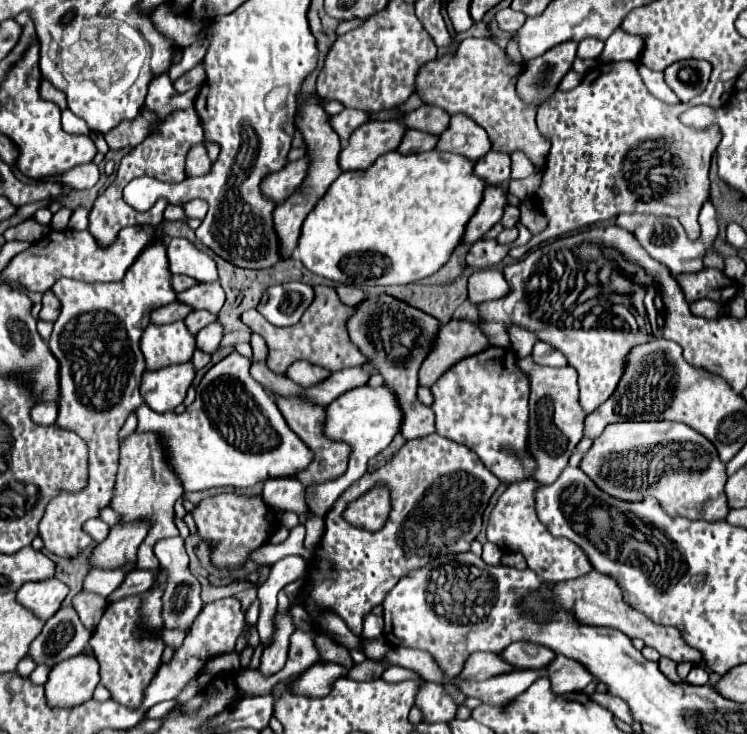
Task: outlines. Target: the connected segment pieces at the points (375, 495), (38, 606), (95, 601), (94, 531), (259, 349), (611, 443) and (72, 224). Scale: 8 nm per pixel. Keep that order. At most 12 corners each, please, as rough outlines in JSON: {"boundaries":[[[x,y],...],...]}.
{"boundaries":[[[383,483],[350,503],[343,517],[368,531],[383,527],[390,510]],[[51,577],[25,583],[17,601],[47,621],[59,611],[69,587]],[[81,591],[73,609],[91,631],[99,623],[107,601]],[[89,519],[85,531],[89,531],[97,543],[109,535],[109,525],[101,519]],[[252,333],[253,361],[266,360],[268,349],[263,337]],[[683,423],[607,425],[581,469],[669,515],[729,513],[725,463]],[[73,209],[69,229],[81,231],[89,225],[89,209]]]}

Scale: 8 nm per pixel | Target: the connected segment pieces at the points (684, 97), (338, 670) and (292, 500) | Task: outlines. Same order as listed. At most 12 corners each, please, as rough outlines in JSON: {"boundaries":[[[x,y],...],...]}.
{"boundaries":[[[687,59],[663,73],[671,91],[687,103],[705,91],[707,61]],[[321,661],[309,667],[293,691],[325,697],[349,671]],[[269,479],[261,497],[281,511],[307,511],[297,479]]]}

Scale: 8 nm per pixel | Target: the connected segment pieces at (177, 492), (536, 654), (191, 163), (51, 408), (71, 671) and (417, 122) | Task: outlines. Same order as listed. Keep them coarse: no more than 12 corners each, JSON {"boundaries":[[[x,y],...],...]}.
{"boundaries":[[[157,433],[121,441],[115,497],[121,521],[153,523],[137,567],[157,569],[153,545],[179,535],[183,485]],[[517,641],[501,657],[517,669],[543,669],[555,653],[537,643]],[[195,145],[187,155],[187,175],[203,175],[213,163],[205,145]],[[43,401],[31,411],[39,425],[53,425],[57,405]],[[79,653],[51,669],[51,707],[93,697],[97,659]],[[435,105],[407,113],[409,129],[441,135],[451,115]]]}

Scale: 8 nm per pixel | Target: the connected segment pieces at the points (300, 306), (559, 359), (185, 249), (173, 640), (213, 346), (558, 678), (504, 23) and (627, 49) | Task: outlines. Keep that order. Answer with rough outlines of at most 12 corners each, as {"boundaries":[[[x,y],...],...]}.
{"boundaries":[[[299,281],[269,287],[257,309],[289,327],[311,305],[313,287]],[[537,341],[533,361],[537,365],[563,367],[567,359],[549,343]],[[173,237],[173,275],[217,281],[215,261],[187,239]],[[159,631],[165,646],[177,649],[183,643],[187,631]],[[213,321],[195,335],[201,351],[217,351],[223,325]],[[557,655],[547,667],[553,693],[583,691],[593,675]],[[497,11],[499,29],[515,33],[527,19],[525,13]],[[617,29],[599,56],[601,63],[634,61],[643,39]]]}

